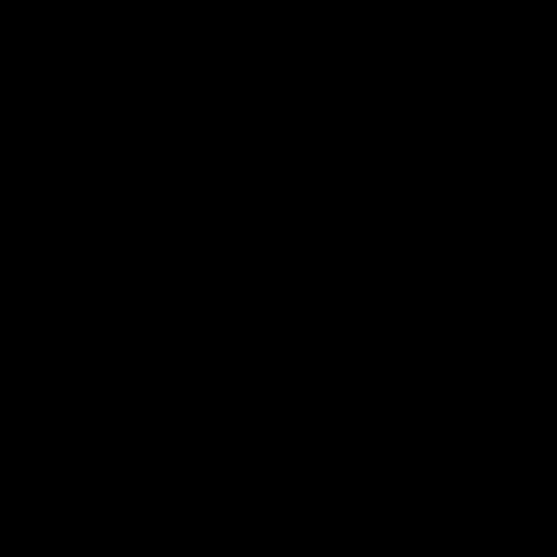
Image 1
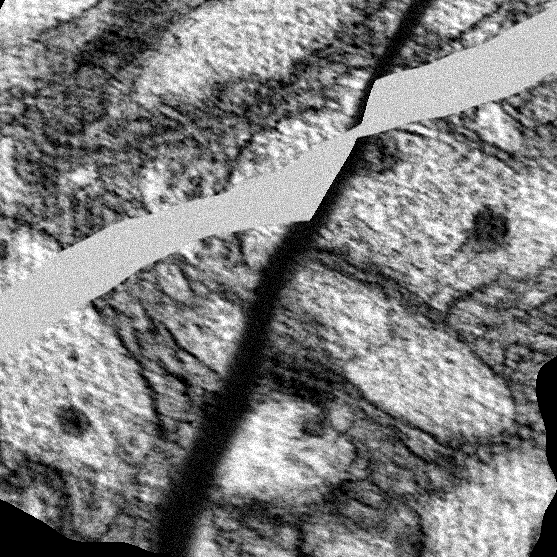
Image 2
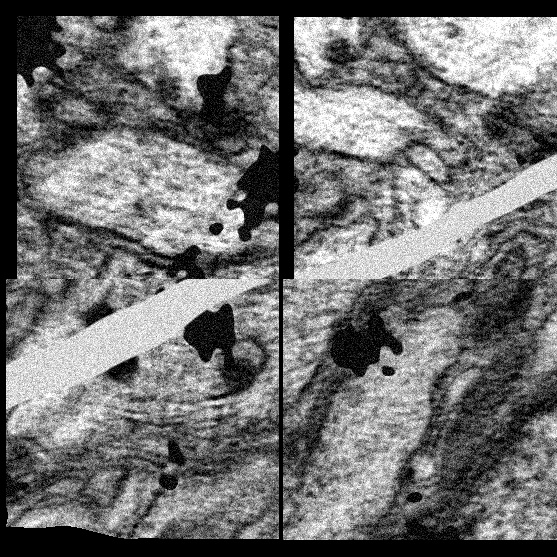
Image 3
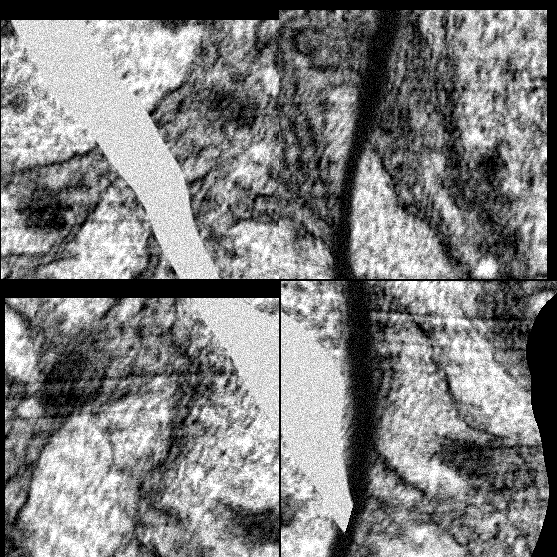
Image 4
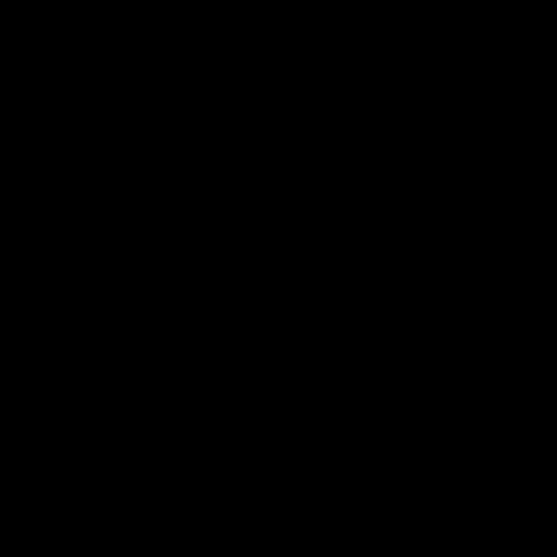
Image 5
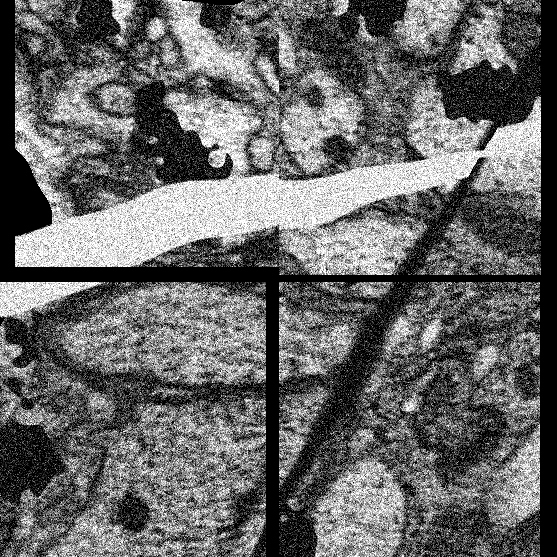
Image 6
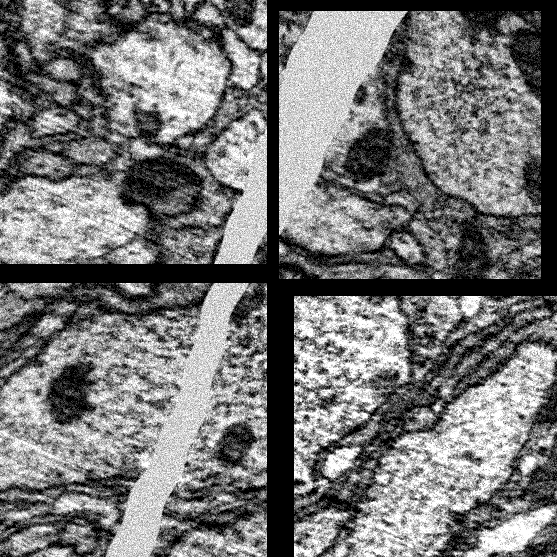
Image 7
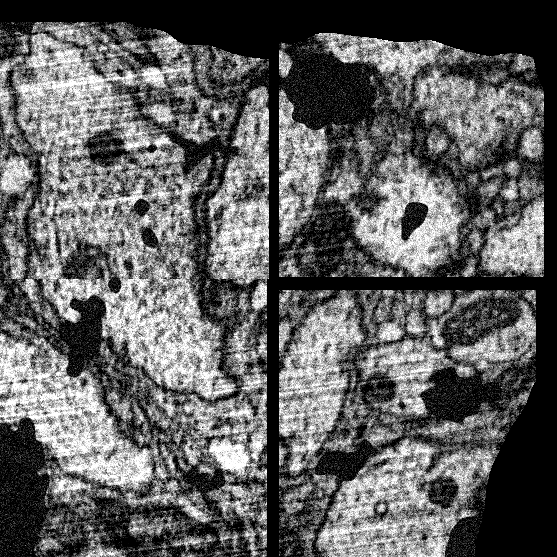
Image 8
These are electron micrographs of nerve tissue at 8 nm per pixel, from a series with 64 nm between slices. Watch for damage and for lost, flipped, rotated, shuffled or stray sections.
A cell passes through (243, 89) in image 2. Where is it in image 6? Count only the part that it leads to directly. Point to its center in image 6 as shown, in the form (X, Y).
(365, 440)

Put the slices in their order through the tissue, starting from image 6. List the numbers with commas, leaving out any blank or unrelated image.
6, 3, 8, 2, 4, 7

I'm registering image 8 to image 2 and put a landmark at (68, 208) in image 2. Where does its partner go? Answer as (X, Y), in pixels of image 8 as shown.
(287, 528)

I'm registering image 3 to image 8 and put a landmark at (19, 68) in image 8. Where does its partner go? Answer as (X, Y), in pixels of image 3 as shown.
(42, 442)

